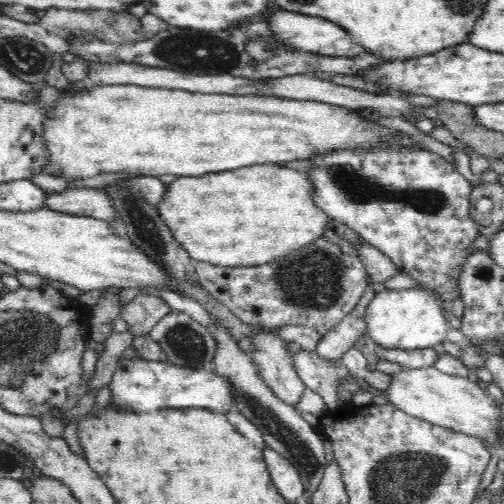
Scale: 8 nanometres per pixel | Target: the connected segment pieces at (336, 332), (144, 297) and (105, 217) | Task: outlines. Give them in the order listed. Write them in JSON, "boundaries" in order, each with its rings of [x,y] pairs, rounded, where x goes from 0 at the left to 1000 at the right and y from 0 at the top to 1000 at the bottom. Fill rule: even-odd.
{"boundaries":[[[[734,552],[732,565],[722,577],[718,591],[712,595],[710,607],[700,619],[694,619],[677,639],[671,639],[659,655],[645,659],[627,687],[627,702],[635,710],[647,714],[677,714],[677,706],[700,688],[712,667],[728,663],[726,615],[728,603],[742,591],[746,577],[738,567],[740,556]]],[[[280,579],[244,607],[238,629],[254,641],[252,655],[272,669],[296,663],[321,631],[341,619],[339,607],[313,581]]],[[[139,373],[119,385],[91,383],[91,413],[210,440],[234,433],[222,395],[187,373]]]]}

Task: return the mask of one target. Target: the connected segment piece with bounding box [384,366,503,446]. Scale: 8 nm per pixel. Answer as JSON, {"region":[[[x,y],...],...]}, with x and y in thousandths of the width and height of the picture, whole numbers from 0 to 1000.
{"region":[[[861,726],[831,732],[804,728],[776,742],[776,760],[762,776],[762,784],[786,810],[813,825],[950,871],[964,871],[984,885],[998,879],[998,865],[990,857],[994,802],[984,800],[968,776],[960,776],[946,760],[937,760],[925,748],[877,740]]]}

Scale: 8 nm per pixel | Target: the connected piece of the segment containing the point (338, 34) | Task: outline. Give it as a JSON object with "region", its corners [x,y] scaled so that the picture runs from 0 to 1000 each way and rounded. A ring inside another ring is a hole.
{"region":[[[560,18],[536,34],[536,58],[540,58],[540,69],[552,81],[587,101],[619,101],[623,107],[649,113],[690,115],[722,105],[722,95],[718,95],[714,83],[702,83],[702,75],[679,52],[671,52],[647,36],[621,34],[619,30]]]}

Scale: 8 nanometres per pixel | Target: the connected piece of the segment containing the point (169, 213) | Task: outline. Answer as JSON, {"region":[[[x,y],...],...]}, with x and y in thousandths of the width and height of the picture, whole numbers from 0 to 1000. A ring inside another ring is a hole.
{"region":[[[548,325],[478,329],[405,349],[353,351],[329,367],[325,397],[310,407],[341,470],[373,500],[377,514],[425,528],[516,528],[548,512],[567,512],[579,496],[599,496],[627,472],[645,468],[655,429],[619,403],[619,357],[591,337]]]}

